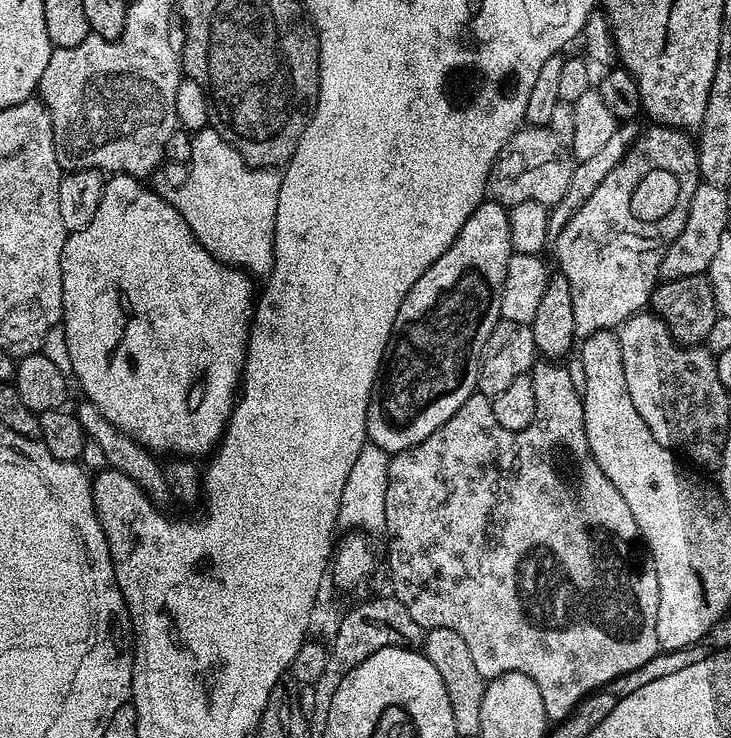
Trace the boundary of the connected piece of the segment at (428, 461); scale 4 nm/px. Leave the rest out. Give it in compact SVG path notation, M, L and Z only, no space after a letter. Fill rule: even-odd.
M541 359L533 364L530 375L534 382L536 413L534 422L530 422L526 430L496 434L500 436L480 436L480 420L472 416L471 407L465 406L459 408L442 427L434 430L430 438L418 446L395 453L389 459L384 511L384 528L388 532L388 576L392 579L391 595L406 606L410 618L414 618L418 626L425 630L445 628L459 634L466 641L474 657L474 666L485 681L507 672L526 674L534 686L538 686L538 694L542 694L542 706L546 706L549 721L559 722L570 715L585 696L605 687L620 675L645 666L661 651L656 629L660 591L658 574L648 549L640 539L638 522L634 522L630 506L626 506L622 494L614 490L614 482L602 474L590 450L584 429L584 401L574 382L570 382L567 367L560 362ZM564 496L604 496L604 512L600 512L600 520L592 520L592 516L588 516L588 504L560 504Z

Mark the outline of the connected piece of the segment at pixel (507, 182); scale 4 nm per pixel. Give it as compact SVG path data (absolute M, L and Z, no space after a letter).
M521 126L506 142L490 170L487 195L505 206L518 202L542 202L551 206L562 202L562 194L570 187L573 167L569 145L560 141L551 128Z

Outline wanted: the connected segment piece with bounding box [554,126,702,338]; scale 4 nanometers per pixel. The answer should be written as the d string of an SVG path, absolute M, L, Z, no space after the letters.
M648 126L648 128L637 135L636 140L632 143L632 148L622 158L622 162L618 162L618 166L614 166L614 170L610 170L610 174L606 174L605 180L598 185L598 190L594 190L594 194L590 194L590 198L586 198L586 202L582 202L582 206L574 214L574 218L570 218L570 222L566 222L566 226L562 230L562 234L558 234L558 238L554 241L556 248L556 260L560 263L558 272L565 276L570 284L570 294L573 295L574 306L574 330L577 337L583 338L601 332L607 328L613 330L619 329L625 320L629 320L633 314L638 311L647 309L652 299L652 291L655 290L660 280L660 267L662 266L662 258L666 254L666 250L674 242L674 238L678 238L678 234L682 230L682 226L686 226L686 214L690 210L690 198L694 198L694 190L702 182L700 178L700 167L698 166L698 158L696 157L697 145L694 143L687 131L678 128L665 128L663 126Z

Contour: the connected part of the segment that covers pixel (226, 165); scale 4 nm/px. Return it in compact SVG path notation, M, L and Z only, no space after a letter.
M211 126L192 136L192 162L187 169L186 182L171 193L170 199L196 241L220 263L231 264L253 277L267 277L274 258L281 173L251 168Z

